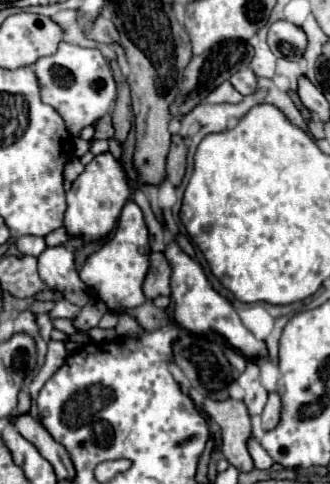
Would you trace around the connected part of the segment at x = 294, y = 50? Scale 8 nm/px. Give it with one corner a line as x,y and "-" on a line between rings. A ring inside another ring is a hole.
275,21
269,29
267,43
277,57
285,57
289,61
301,61
307,47
307,35
301,27
289,21

